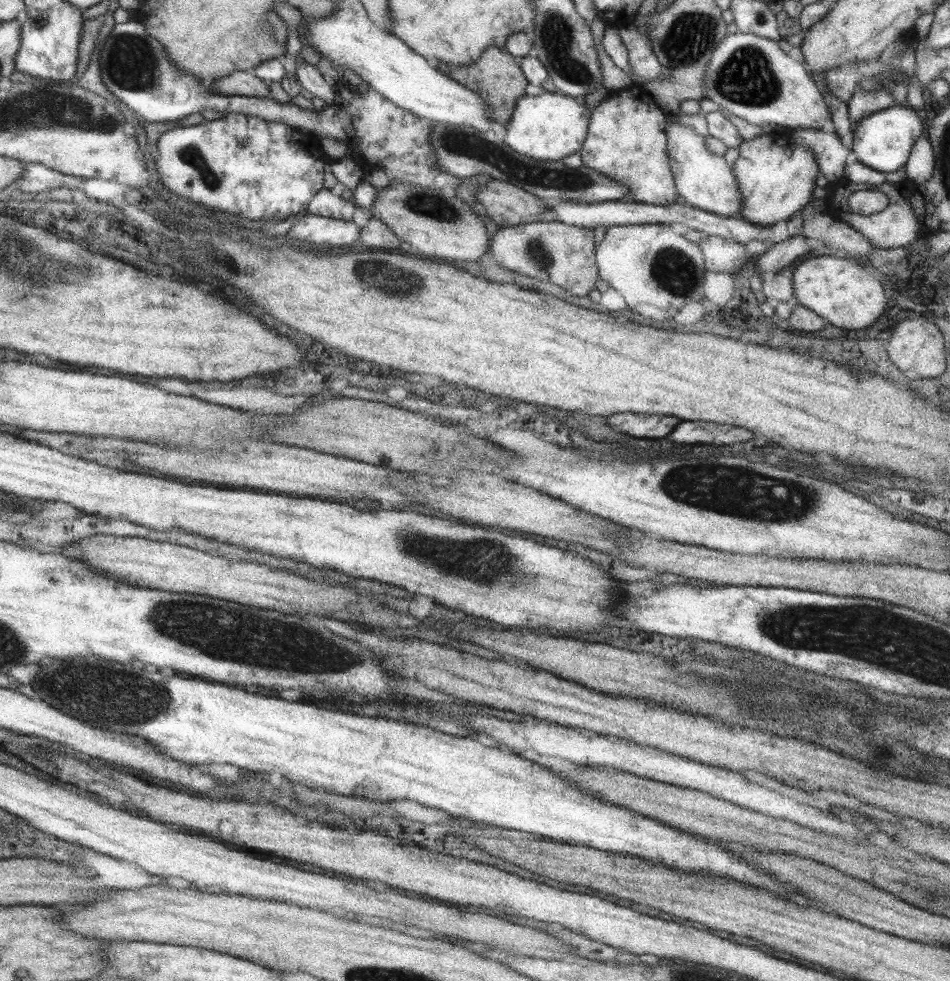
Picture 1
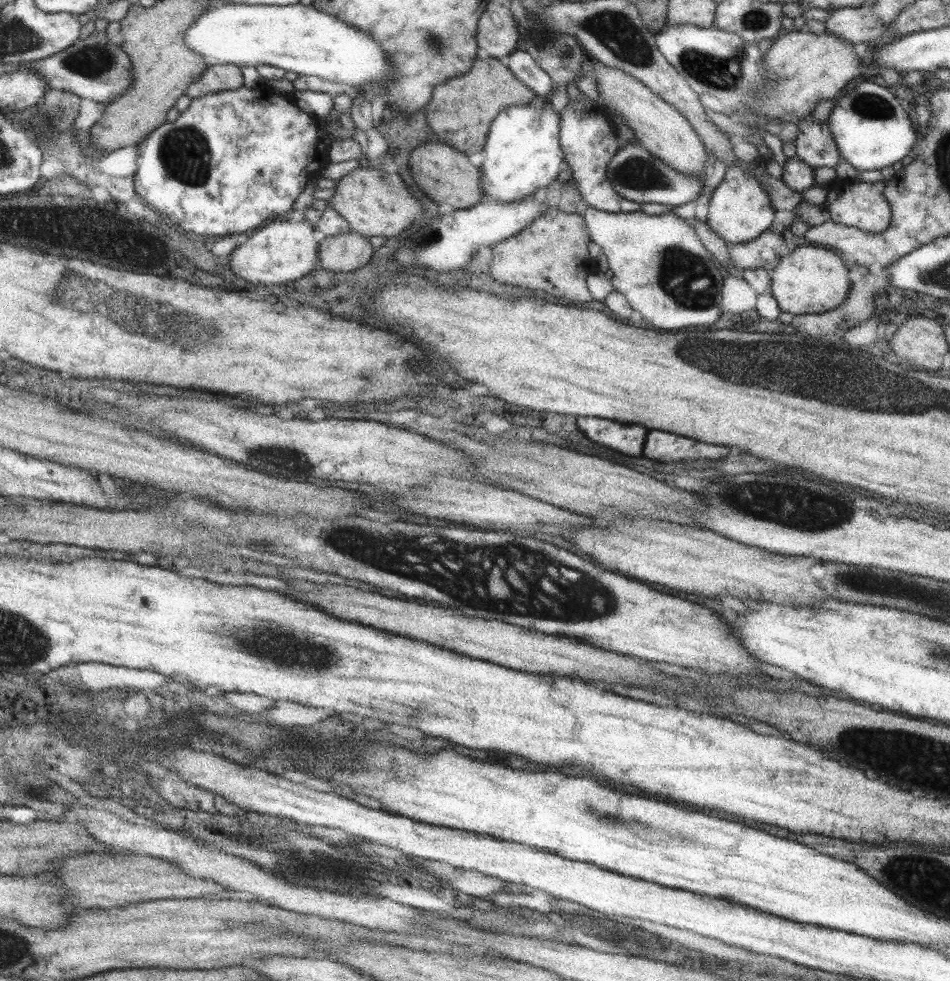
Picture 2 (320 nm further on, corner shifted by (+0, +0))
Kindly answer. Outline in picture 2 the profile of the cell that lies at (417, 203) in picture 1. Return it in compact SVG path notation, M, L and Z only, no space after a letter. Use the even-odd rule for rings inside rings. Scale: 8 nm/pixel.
M362 164L361 167L351 170L349 173L341 176L335 181L334 192L327 201L327 207L335 210L337 215L341 216L349 224L350 231L362 235L363 237L384 237L390 238L399 235L407 226L410 229L414 226L413 220L423 212L419 201L411 196L411 193L407 190L405 184L401 180L401 177L389 168L388 171L378 169L372 169L366 164Z

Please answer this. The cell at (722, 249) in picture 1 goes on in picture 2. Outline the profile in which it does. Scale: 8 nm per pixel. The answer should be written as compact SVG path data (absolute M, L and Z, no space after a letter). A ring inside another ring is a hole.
M771 228L763 232L760 236L753 240L739 244L729 244L729 256L730 262L735 268L739 269L753 269L753 268L763 268L764 270L772 270L779 264L779 252L783 250L785 246L785 240L782 234L777 234L777 232L772 232Z

